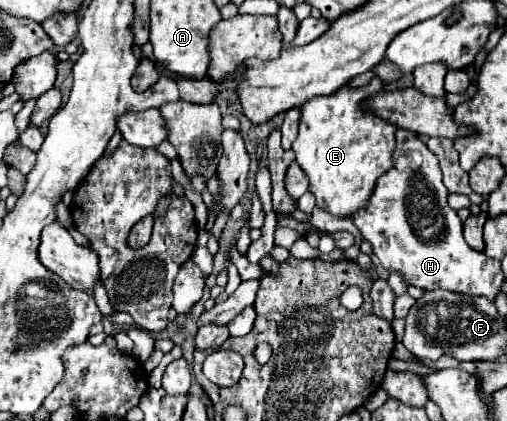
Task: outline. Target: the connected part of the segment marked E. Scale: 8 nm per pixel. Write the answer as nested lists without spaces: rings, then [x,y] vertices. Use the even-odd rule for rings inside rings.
[[[372,78],[368,86],[364,88],[346,88],[342,86],[338,92],[330,96],[316,96],[308,100],[302,106],[302,118],[300,118],[300,132],[298,138],[292,144],[292,150],[296,152],[296,162],[304,170],[304,174],[310,180],[310,192],[316,198],[316,206],[336,218],[348,218],[360,208],[368,204],[368,200],[374,194],[376,180],[386,174],[392,168],[392,152],[394,152],[394,132],[396,126],[388,120],[382,120],[366,110],[360,108],[360,102],[374,92],[382,90],[384,84],[378,78]]]

